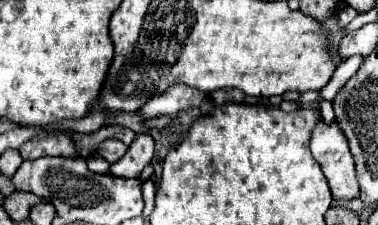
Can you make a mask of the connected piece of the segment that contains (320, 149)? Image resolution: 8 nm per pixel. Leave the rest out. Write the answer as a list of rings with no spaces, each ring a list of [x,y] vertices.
[[[323,122],[311,134],[313,158],[323,168],[335,200],[359,198],[359,184],[355,178],[355,164],[347,146],[347,138],[341,134],[337,124],[325,126]]]

